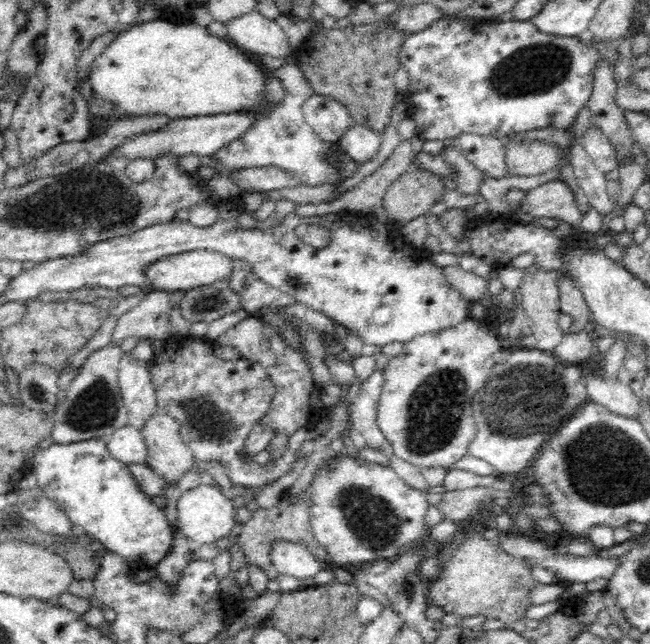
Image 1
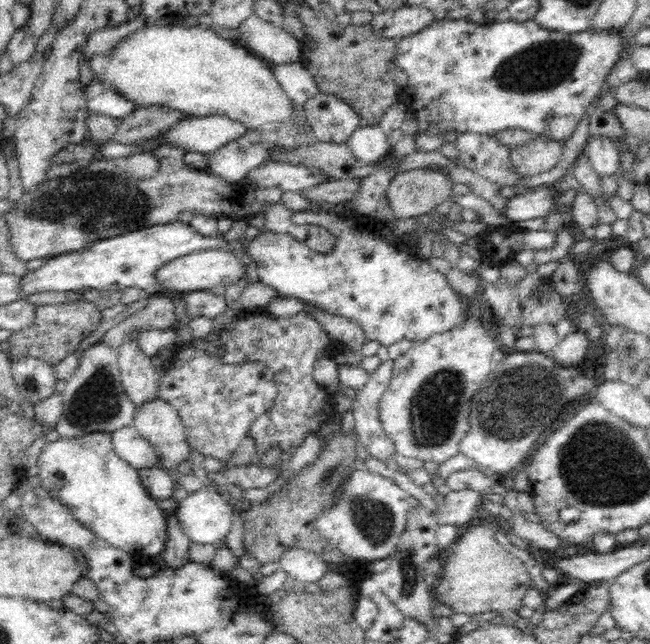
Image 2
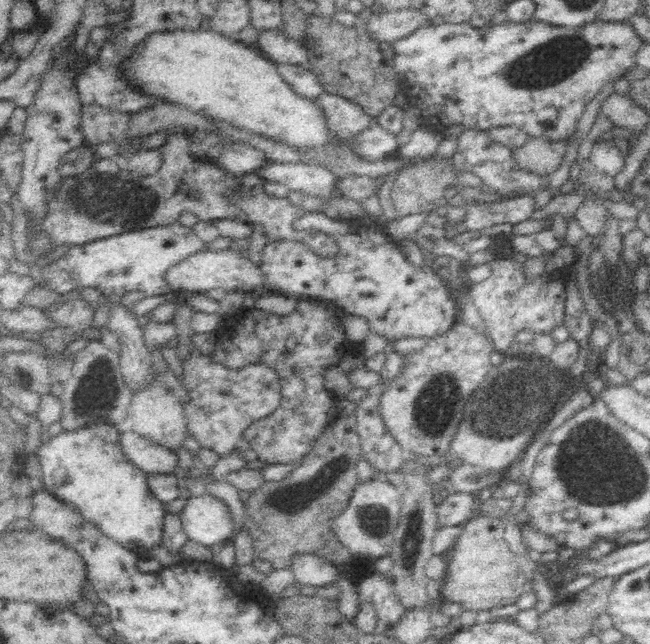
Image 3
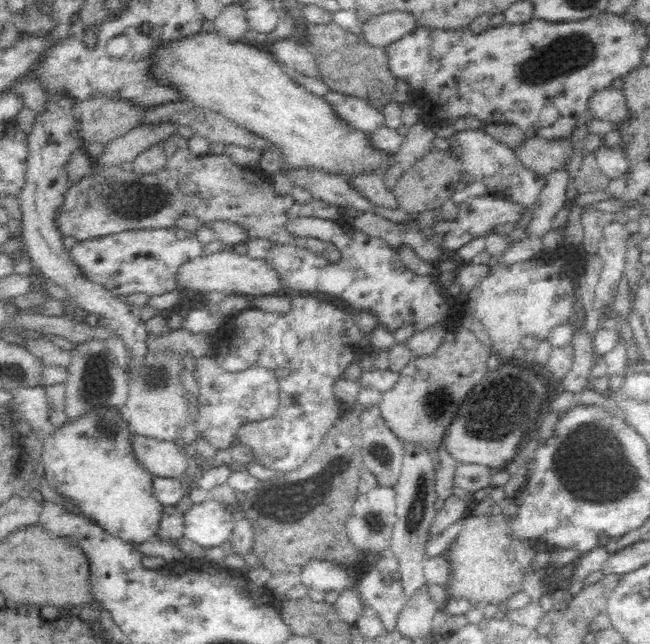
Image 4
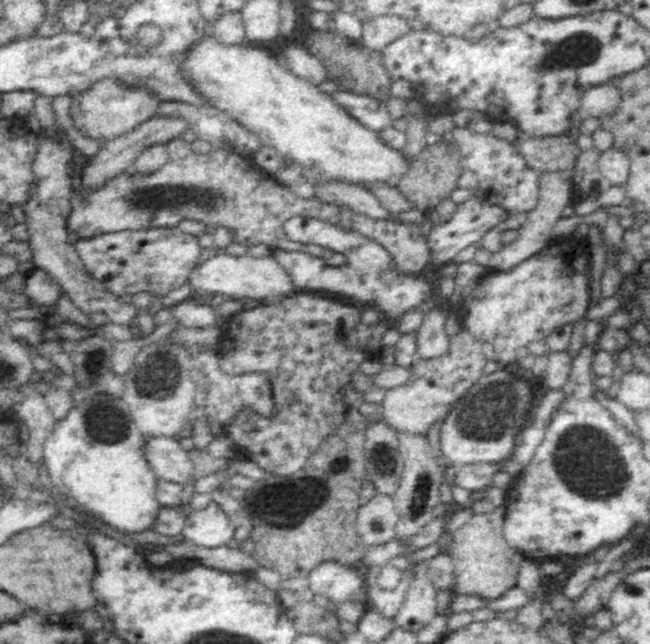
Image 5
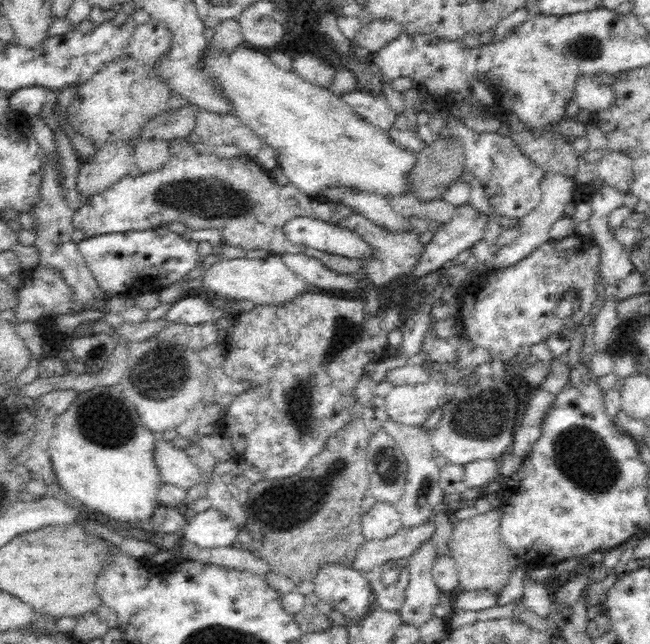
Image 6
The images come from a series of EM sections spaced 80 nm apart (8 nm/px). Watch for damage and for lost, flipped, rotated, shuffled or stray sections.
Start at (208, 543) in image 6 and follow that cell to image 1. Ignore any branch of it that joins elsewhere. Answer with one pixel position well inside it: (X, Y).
(205, 514)

